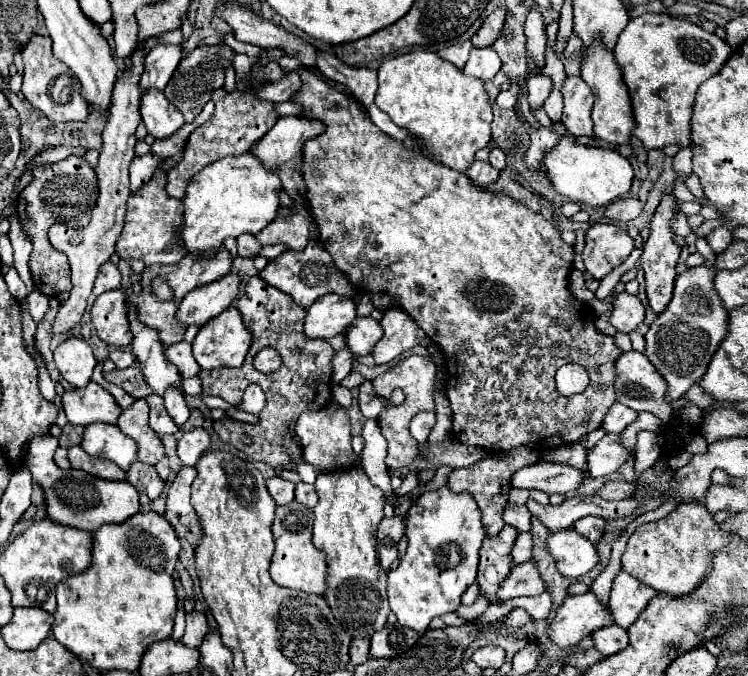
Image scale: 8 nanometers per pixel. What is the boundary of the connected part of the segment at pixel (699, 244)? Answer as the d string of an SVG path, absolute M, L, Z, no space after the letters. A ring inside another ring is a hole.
M699 238L695 245L697 251L704 257L704 259L706 259L705 265L707 267L712 267L716 260L716 254L712 251L706 238Z

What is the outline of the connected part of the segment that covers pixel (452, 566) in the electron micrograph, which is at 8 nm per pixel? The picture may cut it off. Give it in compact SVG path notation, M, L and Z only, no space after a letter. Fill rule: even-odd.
M448 487L418 497L406 515L408 551L396 571L388 573L388 603L398 623L418 633L428 631L434 617L456 611L460 597L476 579L478 549L486 537L480 509L472 495L452 493Z

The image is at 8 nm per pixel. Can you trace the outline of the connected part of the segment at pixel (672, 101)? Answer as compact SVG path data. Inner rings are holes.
M646 13L630 19L618 37L614 57L622 65L624 83L630 93L636 127L632 131L646 149L664 149L666 145L690 145L690 115L694 95L702 81L716 75L728 61L732 47L698 25L672 19L664 13Z

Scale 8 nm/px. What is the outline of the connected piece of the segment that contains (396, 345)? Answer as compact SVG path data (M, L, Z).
M388 309L384 313L382 327L384 327L384 337L376 343L372 351L376 365L390 363L416 345L424 347L430 345L430 339L424 335L424 331L402 309Z

